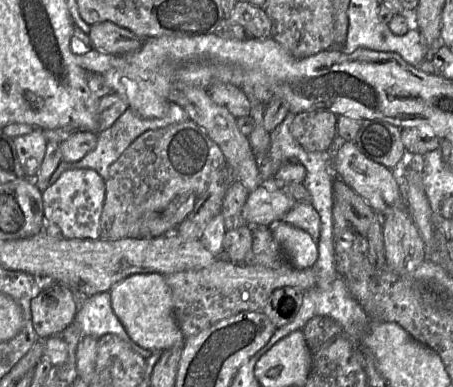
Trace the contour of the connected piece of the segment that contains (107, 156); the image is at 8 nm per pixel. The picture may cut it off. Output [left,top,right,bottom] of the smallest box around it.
[48,101,189,186]

